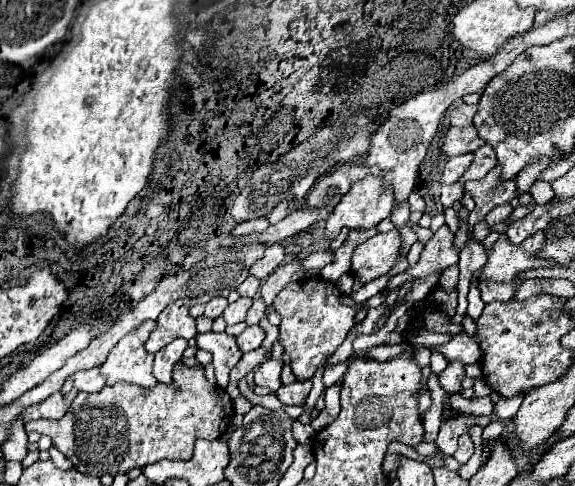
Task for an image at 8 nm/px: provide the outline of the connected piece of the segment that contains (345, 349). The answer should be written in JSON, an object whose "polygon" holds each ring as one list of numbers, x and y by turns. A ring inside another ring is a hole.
{"polygon":[[356,334,352,336,348,336,344,342,342,342,342,346,330,356,330,360,328,360,328,364,338,364,338,362,344,362,344,360,348,360,348,356,352,356,352,342,354,342,354,338,356,338]]}

